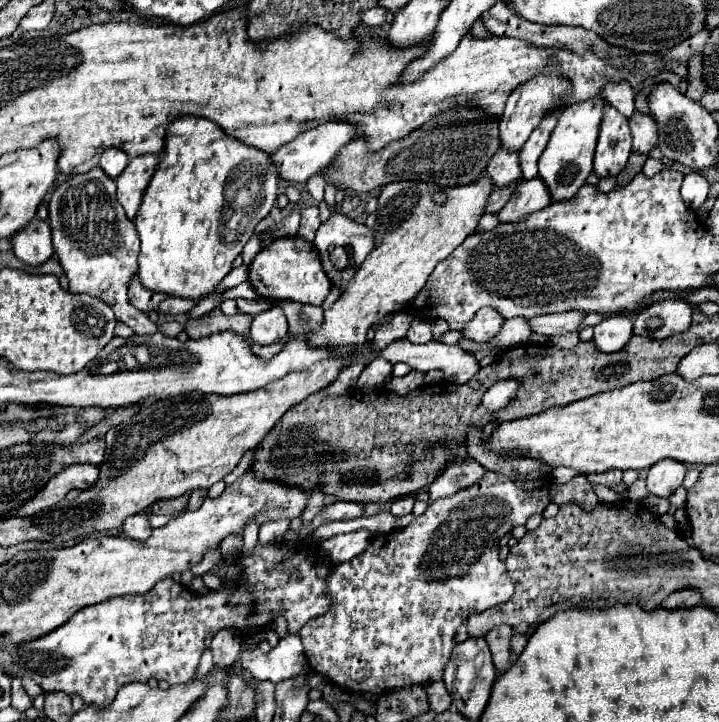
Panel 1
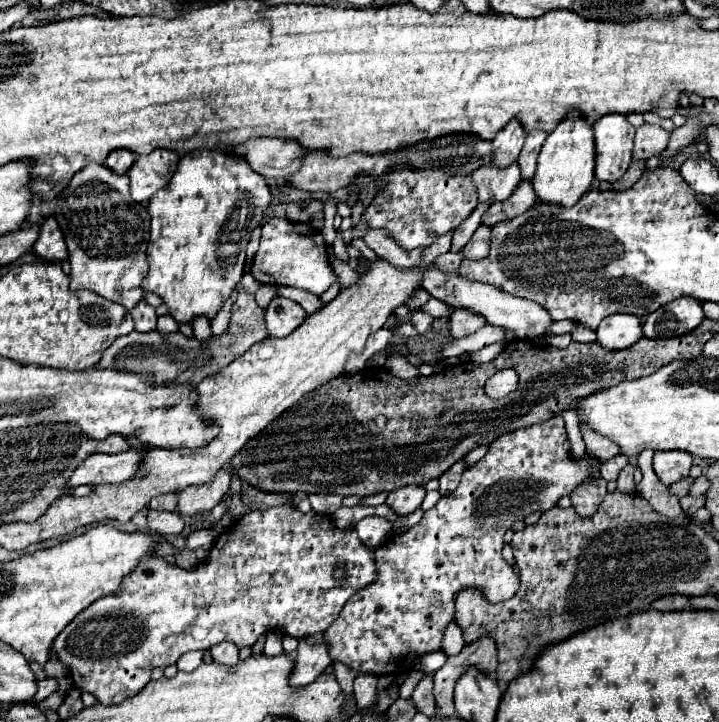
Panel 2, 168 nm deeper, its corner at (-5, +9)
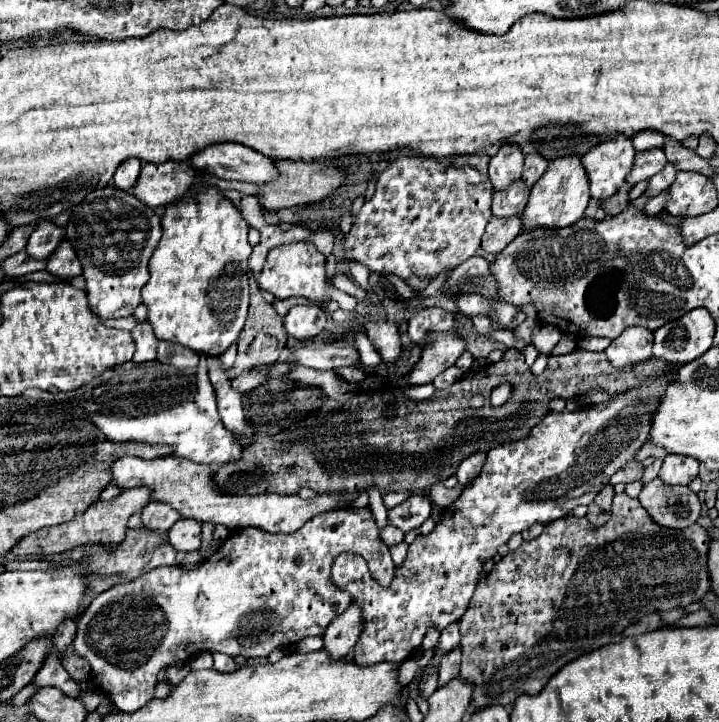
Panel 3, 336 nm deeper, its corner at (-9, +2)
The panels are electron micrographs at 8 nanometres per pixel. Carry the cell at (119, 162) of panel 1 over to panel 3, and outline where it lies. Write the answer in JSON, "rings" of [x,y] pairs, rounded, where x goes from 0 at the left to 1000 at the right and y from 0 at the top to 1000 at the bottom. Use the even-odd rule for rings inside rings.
{"rings":[[[179,219],[174,222],[160,244],[157,244],[157,255],[166,260],[166,263],[182,263],[193,247],[193,238],[196,238],[196,222],[193,219]]]}

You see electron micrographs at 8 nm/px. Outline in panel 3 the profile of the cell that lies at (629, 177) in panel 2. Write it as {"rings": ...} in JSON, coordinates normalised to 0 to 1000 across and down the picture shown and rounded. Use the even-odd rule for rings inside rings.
{"rings":[[[869,255],[869,258],[864,258],[864,263],[853,274],[836,280],[841,296],[864,296],[872,288],[872,269],[875,269],[875,263],[878,260]]]}

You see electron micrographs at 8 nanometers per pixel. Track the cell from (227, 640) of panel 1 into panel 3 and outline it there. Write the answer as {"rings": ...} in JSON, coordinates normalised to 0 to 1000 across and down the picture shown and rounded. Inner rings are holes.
{"rings":[[[299,906],[299,928],[305,928],[305,931],[324,931],[330,922],[327,922],[327,917],[324,917],[324,911],[321,909],[316,909],[316,906]]]}

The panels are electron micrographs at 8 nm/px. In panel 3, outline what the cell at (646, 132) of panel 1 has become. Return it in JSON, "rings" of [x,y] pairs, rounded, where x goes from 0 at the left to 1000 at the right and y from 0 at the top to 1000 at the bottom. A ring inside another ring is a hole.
{"rings":[[[911,205],[911,208],[897,208],[897,211],[886,211],[883,213],[883,227],[880,227],[880,235],[875,238],[875,247],[872,247],[872,255],[875,258],[883,258],[889,252],[897,252],[903,249],[905,244],[911,244],[914,238],[919,238],[928,227],[928,219],[925,219],[925,211]]]}

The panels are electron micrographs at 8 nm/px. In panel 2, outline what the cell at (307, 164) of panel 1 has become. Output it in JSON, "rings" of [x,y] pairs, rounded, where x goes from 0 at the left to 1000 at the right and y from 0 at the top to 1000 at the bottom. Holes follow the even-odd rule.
{"rings":[[[374,190],[349,193],[344,198],[321,204],[321,209],[327,209],[335,217],[341,215],[346,229],[360,242],[374,245],[374,248],[396,248],[413,240],[427,212],[408,193],[394,195],[394,193],[374,193]]]}

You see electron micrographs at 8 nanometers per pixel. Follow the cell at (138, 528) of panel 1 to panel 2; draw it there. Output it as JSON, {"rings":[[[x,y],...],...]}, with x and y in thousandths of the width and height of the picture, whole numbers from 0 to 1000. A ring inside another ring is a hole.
{"rings":[[[204,708],[204,730],[224,741],[246,741],[257,733],[257,722],[249,716],[249,711],[238,708]]]}

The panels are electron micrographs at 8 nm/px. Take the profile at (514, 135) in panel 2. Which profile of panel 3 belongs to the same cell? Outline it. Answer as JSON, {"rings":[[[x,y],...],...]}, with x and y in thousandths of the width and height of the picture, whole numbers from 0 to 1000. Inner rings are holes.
{"rings":[[[697,202],[697,208],[683,216],[680,222],[680,247],[686,255],[686,263],[702,263],[711,252],[725,247],[725,233],[727,233],[727,213],[722,202]]]}

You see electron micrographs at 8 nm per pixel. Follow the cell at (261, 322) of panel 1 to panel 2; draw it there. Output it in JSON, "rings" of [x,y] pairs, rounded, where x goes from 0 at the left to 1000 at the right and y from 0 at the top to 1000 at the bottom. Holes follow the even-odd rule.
{"rings":[[[382,411],[369,428],[369,450],[377,467],[399,467],[421,447],[424,436],[427,434],[421,431],[421,425],[413,422],[410,417]]]}

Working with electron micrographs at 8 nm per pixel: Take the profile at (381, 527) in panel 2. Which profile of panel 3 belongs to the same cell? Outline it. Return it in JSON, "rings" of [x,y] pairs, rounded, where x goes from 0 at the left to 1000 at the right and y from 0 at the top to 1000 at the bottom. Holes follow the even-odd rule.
{"rings":[[[538,729],[530,734],[530,748],[538,753],[538,756],[547,756],[547,753],[558,753],[563,745],[563,737],[561,734],[552,734],[547,729]]]}

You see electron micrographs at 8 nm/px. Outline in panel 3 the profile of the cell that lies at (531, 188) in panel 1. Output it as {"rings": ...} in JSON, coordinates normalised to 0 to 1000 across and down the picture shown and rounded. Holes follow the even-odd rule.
{"rings":[[[683,302],[672,324],[669,343],[680,352],[694,352],[719,324],[725,324],[725,302]]]}

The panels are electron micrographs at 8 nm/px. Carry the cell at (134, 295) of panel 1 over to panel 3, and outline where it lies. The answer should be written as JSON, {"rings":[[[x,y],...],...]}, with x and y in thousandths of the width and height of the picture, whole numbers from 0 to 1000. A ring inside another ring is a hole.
{"rings":[[[199,446],[199,449],[191,449],[185,457],[182,457],[182,465],[188,471],[188,493],[185,493],[185,501],[196,504],[196,501],[210,501],[216,499],[218,493],[218,468],[213,465],[213,454],[207,452],[207,446]]]}

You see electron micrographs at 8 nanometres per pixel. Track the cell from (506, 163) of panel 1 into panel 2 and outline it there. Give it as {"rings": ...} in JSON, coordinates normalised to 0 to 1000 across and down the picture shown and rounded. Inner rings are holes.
{"rings":[[[711,226],[708,231],[672,229],[661,240],[655,240],[655,248],[663,259],[666,278],[700,278],[722,256],[725,237],[719,226]]]}

